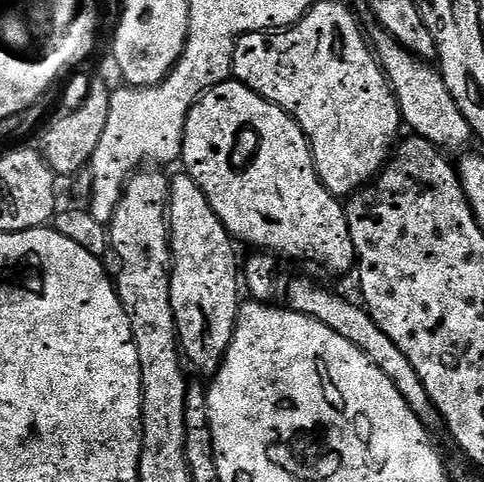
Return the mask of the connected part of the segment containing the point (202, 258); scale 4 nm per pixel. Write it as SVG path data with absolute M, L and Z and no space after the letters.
M180 173L170 180L170 203L168 205L168 224L171 230L172 271L170 299L173 303L175 325L178 327L180 348L184 356L199 369L209 375L216 374L226 357L235 335L239 318L239 289L241 293L241 259L235 251L234 238L228 232L212 205L205 198L193 178Z

